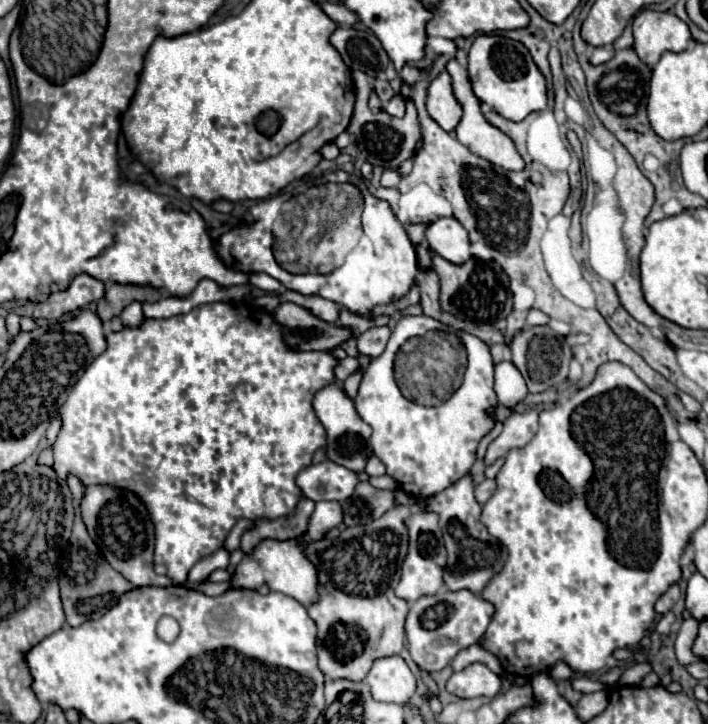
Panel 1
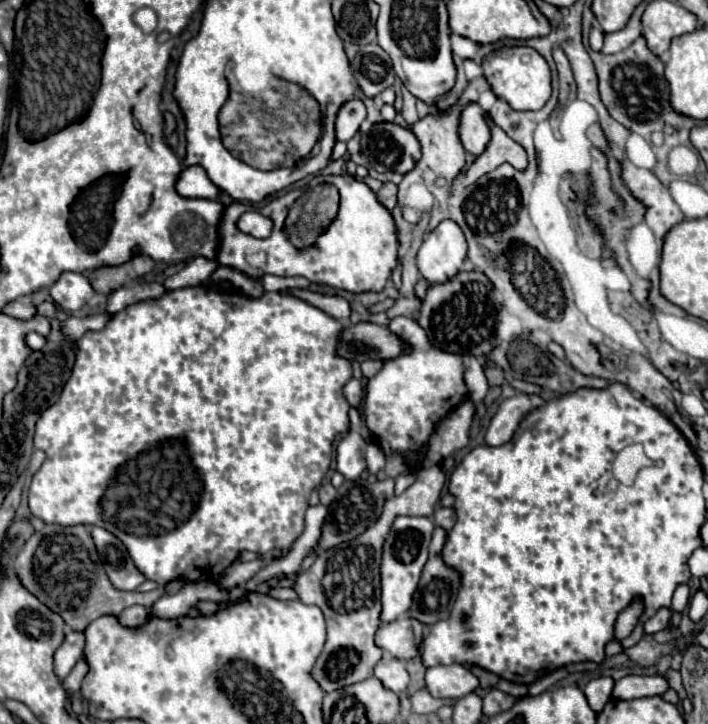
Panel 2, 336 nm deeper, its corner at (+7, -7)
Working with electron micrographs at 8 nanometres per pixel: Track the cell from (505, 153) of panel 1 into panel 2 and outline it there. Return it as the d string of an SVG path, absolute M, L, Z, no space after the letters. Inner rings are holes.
M488 121L488 125L490 125L490 133L492 133L488 147L484 149L482 155L476 157L476 161L466 171L458 173L458 177L454 179L452 191L454 191L456 185L468 187L468 185L476 183L482 175L494 171L502 163L510 163L514 169L526 171L526 167L528 167L526 151L516 141L512 141L494 121Z

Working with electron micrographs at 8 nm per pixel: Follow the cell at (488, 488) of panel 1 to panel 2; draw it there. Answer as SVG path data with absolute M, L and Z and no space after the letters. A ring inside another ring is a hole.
M438 507L434 511L434 523L444 527L446 531L450 531L454 527L454 523L456 523L456 511L452 507Z

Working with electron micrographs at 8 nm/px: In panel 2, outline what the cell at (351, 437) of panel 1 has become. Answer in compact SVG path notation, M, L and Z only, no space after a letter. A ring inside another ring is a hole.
M348 431L346 437L340 441L336 449L336 461L338 461L338 471L346 479L352 481L360 477L360 473L366 469L364 449L366 449L366 443L358 431Z

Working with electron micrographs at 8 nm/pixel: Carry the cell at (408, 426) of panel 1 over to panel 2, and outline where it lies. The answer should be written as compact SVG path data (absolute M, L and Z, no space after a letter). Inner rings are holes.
M394 317L388 329L400 337L410 351L404 351L396 359L384 361L378 375L368 381L362 413L366 427L386 455L412 457L428 443L436 423L468 397L468 387L464 381L466 367L460 355L434 347L428 341L426 331L410 317Z

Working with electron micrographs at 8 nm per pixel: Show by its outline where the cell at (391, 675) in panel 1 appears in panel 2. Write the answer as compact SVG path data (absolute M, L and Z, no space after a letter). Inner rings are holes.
M386 653L386 655L378 661L378 665L374 667L374 677L376 677L386 689L390 689L390 691L394 691L394 693L406 691L408 681L410 681L410 677L408 677L408 673L406 673L406 667L404 667L404 661L400 661L400 659L396 659L396 657L388 655L388 653Z

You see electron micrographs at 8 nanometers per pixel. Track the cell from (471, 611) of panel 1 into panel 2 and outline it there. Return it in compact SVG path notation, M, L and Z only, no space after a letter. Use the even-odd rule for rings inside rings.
M404 615L392 623L384 623L376 631L376 645L400 661L414 659L424 641L424 623Z

